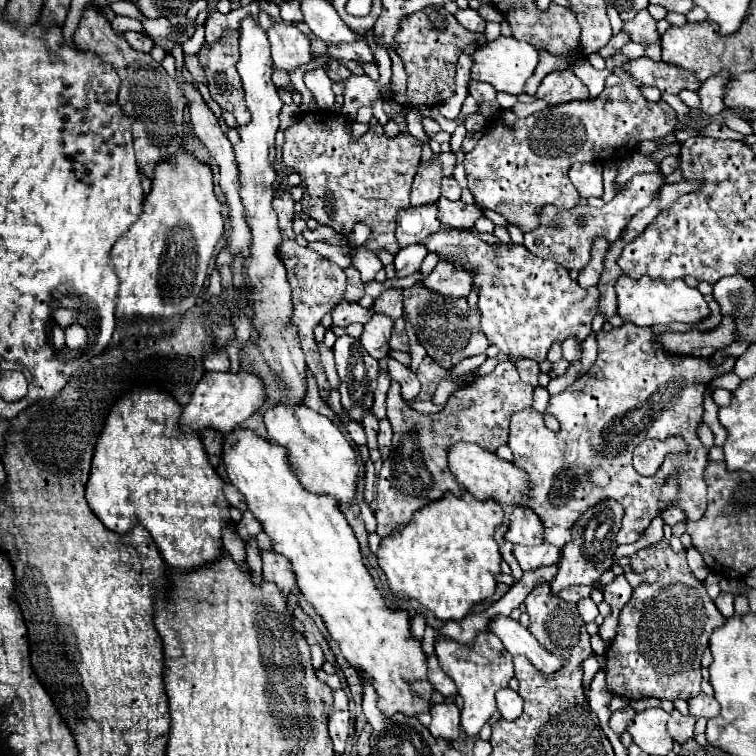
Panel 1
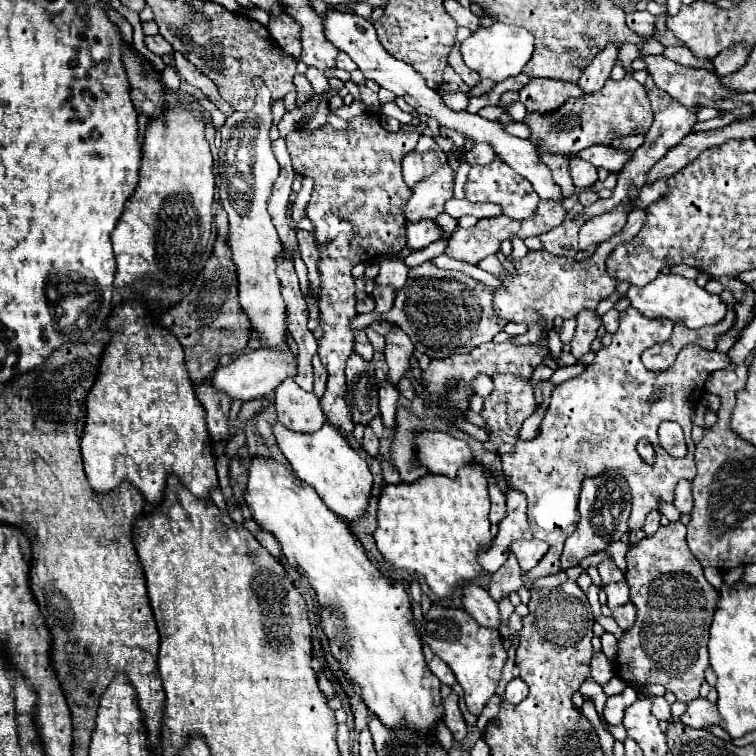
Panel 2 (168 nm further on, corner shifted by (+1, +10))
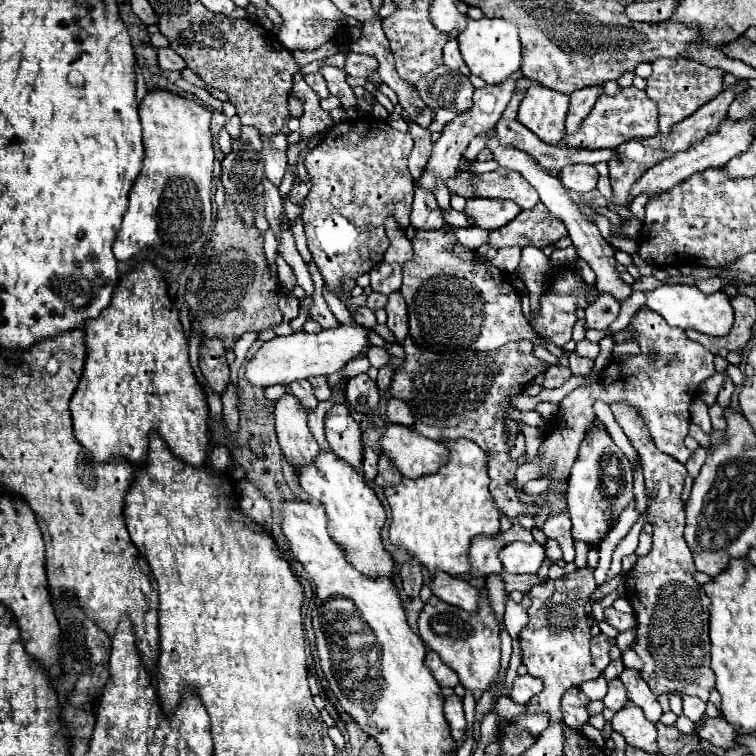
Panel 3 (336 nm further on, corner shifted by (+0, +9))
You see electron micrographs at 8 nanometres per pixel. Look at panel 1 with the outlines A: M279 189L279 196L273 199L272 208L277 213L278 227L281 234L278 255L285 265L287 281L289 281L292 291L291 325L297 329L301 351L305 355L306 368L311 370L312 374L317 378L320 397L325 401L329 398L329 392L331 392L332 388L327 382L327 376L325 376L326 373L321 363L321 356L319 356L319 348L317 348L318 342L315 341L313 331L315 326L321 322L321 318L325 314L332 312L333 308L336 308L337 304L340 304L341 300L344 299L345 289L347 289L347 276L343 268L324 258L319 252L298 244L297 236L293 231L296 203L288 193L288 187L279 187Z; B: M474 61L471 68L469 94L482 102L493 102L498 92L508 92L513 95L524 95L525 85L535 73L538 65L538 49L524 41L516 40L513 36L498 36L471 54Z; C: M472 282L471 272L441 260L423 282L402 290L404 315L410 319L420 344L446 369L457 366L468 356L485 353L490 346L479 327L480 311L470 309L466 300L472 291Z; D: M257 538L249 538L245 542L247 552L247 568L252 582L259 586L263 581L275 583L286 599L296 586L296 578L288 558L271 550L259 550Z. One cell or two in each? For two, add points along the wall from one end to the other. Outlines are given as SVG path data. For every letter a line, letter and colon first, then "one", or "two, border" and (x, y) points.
A: one
B: two, border (471, 79), (484, 81), (490, 84), (497, 92)
C: two, border (419, 284), (453, 300), (465, 299)
D: two, border (260, 550), (259, 554), (262, 561), (261, 574), (264, 580)

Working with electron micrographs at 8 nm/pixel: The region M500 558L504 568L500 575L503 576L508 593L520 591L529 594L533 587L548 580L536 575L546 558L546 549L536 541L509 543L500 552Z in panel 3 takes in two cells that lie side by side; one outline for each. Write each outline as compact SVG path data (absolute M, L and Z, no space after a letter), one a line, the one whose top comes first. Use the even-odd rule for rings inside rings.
M514 541L500 552L505 572L511 574L537 574L541 563L545 561L546 549L536 541L523 543Z
M503 570L501 574L505 581L505 589L508 593L513 591L520 591L521 593L528 593L533 587L547 582L548 579L541 579L536 574L511 574Z

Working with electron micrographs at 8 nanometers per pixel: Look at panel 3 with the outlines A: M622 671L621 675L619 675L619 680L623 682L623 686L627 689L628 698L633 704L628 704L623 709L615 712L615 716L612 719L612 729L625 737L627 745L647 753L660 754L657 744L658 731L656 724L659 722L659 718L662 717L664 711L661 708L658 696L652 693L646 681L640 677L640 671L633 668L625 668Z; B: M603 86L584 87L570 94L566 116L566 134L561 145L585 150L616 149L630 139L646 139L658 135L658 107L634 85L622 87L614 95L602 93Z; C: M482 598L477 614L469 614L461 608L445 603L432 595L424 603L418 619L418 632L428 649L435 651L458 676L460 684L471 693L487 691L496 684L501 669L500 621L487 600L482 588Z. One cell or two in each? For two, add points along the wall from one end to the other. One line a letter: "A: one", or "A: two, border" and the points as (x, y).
A: two, border (633, 704), (636, 704), (652, 722), (656, 723)
B: two, border (602, 94), (596, 99), (578, 126), (566, 134)
C: one

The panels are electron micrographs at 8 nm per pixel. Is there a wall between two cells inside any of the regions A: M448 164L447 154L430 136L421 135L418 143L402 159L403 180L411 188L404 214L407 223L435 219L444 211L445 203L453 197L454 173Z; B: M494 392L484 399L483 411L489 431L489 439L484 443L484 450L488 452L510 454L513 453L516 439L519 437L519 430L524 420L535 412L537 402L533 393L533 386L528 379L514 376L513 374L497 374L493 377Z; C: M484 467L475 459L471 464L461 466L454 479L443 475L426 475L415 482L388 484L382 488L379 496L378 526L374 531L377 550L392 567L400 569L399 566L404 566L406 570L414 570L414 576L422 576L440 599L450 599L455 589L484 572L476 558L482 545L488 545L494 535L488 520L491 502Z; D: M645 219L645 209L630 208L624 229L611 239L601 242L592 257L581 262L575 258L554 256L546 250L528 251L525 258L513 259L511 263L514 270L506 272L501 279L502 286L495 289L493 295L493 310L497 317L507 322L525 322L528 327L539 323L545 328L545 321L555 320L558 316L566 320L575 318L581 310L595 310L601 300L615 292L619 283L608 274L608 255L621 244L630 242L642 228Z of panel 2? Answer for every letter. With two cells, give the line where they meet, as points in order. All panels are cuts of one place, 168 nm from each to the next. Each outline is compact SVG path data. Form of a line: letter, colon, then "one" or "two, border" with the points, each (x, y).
A: two, border (447, 163), (418, 181), (411, 189)
B: one
C: one
D: one

